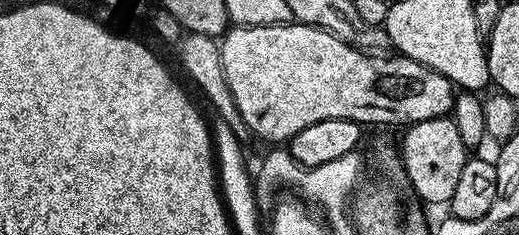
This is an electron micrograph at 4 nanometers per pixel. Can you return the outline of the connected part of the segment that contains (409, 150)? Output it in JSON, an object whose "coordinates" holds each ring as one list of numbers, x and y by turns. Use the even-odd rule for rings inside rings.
{"coordinates":[[452,116,440,117,439,119,423,119,423,123,415,123,404,130,405,138,399,145,399,165,405,169,405,177,409,180,411,188,417,192,421,201,429,205,448,206,451,195,455,195,455,187,459,184,459,175,463,171,467,160,467,150,463,139,459,139,459,127,455,127]]}

